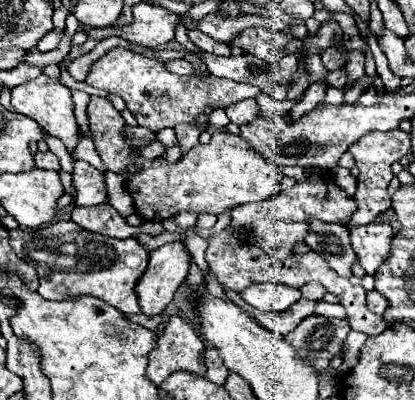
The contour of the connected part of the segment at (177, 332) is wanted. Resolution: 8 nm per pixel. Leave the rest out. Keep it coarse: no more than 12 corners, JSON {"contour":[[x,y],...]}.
{"contour":[[173,314],[149,352],[147,378],[175,370],[203,376],[205,344],[191,322]]}

